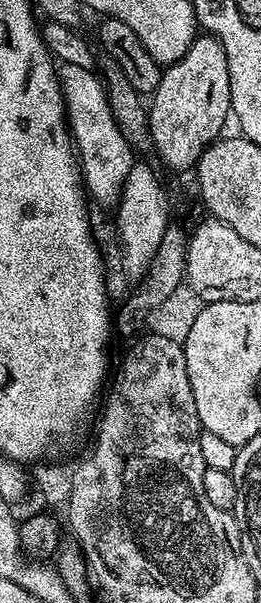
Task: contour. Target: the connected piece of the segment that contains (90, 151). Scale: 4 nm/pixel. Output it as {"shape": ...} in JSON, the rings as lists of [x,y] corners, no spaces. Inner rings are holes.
{"shape":[[[62,63],[57,73],[86,193],[94,205],[96,202],[99,206],[118,207],[123,185],[133,165],[133,149],[110,110],[107,87],[95,70],[86,70],[77,64]]]}

